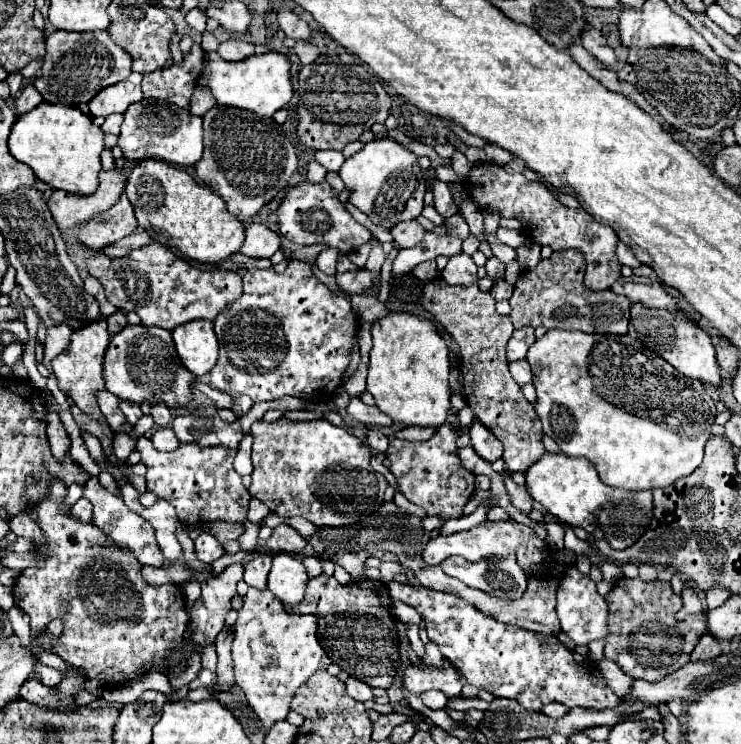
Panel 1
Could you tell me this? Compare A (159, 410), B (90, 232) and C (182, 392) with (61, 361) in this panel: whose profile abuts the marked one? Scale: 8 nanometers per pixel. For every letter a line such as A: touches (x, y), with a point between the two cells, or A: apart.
A: apart
B: apart
C: touches (102, 364)

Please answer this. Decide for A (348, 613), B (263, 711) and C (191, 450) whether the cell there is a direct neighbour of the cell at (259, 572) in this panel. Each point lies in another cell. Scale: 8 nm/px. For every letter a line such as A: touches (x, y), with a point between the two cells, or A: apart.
A: apart
B: touches (257, 588)
C: apart

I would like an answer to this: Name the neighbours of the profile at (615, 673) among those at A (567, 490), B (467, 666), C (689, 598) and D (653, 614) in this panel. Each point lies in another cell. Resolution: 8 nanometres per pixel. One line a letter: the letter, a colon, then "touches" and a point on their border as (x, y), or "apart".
A: apart
B: touches (606, 681)
C: apart
D: touches (619, 667)

